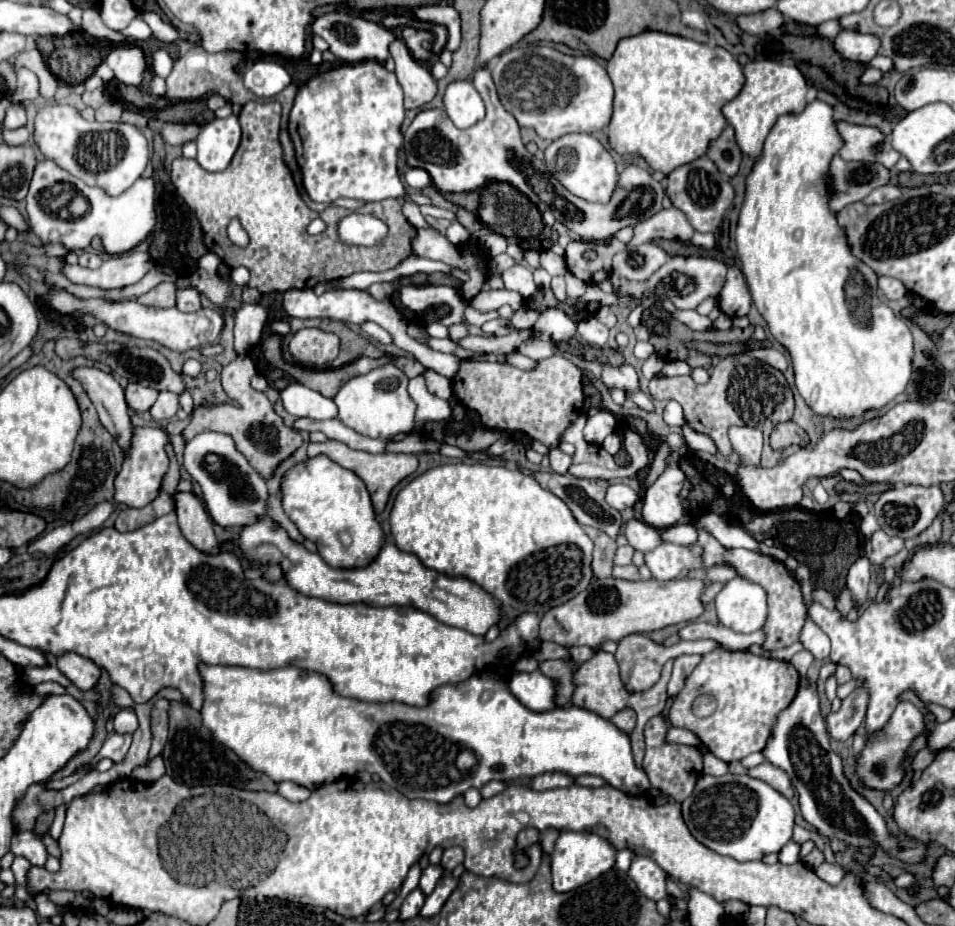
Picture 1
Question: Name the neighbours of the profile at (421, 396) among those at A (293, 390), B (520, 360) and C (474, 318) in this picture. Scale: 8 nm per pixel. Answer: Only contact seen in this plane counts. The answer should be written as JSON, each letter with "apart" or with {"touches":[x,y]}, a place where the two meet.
{"A":"apart","B":"apart","C":"apart"}

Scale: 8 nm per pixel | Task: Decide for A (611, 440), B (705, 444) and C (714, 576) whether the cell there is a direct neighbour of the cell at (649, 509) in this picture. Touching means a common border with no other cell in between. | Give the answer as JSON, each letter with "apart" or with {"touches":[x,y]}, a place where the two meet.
{"A":"apart","B":{"touches":[684,440]},"C":"apart"}

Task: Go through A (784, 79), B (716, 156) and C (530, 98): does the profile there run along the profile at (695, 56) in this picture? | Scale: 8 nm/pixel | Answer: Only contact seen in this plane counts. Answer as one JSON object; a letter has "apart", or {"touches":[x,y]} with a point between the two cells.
{"A":{"touches":[734,97]},"B":{"touches":[715,138]},"C":{"touches":[613,93]}}

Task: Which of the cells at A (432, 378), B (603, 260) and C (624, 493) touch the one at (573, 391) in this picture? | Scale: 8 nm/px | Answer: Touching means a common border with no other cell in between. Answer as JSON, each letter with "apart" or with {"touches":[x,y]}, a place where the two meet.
{"A":{"touches":[451,387]},"B":"apart","C":"apart"}

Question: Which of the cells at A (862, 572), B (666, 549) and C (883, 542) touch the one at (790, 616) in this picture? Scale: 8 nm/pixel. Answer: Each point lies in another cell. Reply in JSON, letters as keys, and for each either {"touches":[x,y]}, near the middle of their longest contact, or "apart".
{"A":"apart","B":{"touches":[700,555]},"C":"apart"}

